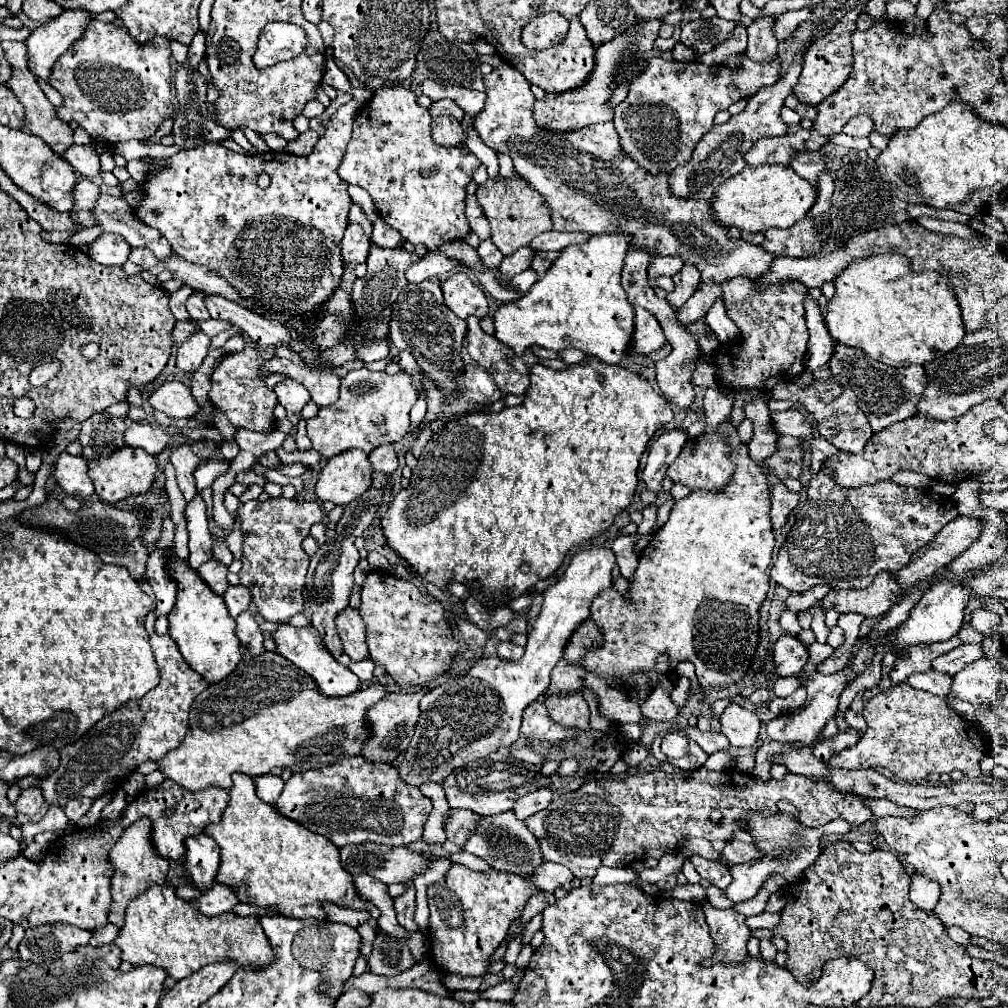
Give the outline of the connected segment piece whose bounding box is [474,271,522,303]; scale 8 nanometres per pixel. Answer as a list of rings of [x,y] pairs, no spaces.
[[[474,271],[476,279],[480,282],[480,285],[498,301],[502,303],[510,303],[510,301],[516,301],[522,297],[522,293],[514,291],[514,289],[506,289],[500,285],[500,281],[492,275],[492,273],[484,271]]]

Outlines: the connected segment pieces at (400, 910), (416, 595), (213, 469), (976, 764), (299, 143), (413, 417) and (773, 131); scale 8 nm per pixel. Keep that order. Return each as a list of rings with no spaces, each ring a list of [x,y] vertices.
[[[408,881],[406,887],[408,887],[406,893],[394,900],[394,908],[399,924],[408,932],[413,933],[418,931],[418,923],[414,921],[414,911],[416,911],[416,891],[412,881]]]
[[[370,573],[362,587],[360,615],[366,623],[366,643],[370,659],[384,665],[386,673],[402,689],[424,687],[450,671],[458,657],[458,641],[444,617],[442,603],[410,581],[396,579],[390,573]]]
[[[208,461],[204,465],[200,465],[196,471],[194,471],[194,479],[196,479],[196,487],[198,491],[202,491],[204,487],[210,487],[212,481],[226,473],[228,471],[228,463],[226,461]]]
[[[908,683],[892,685],[888,691],[880,691],[874,695],[862,711],[862,717],[866,719],[866,731],[860,737],[856,745],[850,749],[836,753],[830,763],[826,763],[830,769],[872,769],[872,767],[888,767],[896,777],[900,777],[906,783],[918,783],[926,779],[930,773],[950,773],[954,769],[962,771],[966,777],[976,779],[982,775],[980,771],[980,759],[987,753],[986,741],[983,735],[974,727],[974,723],[964,721],[958,713],[948,709],[946,699],[940,699],[928,691],[920,691],[910,687]]]
[[[308,129],[308,131],[300,133],[298,139],[290,141],[286,145],[286,151],[292,153],[292,155],[298,155],[298,157],[304,157],[304,155],[310,155],[312,153],[312,149],[314,149],[316,143],[318,143],[318,133],[312,131],[312,129]]]
[[[422,388],[420,389],[419,392],[420,392],[419,398],[410,411],[410,420],[415,425],[419,425],[421,423],[421,421],[424,418],[424,415],[426,413],[426,409],[427,409],[427,403],[425,400],[426,392]]]
[[[812,39],[804,41],[802,47],[796,53],[796,59],[790,63],[788,71],[784,75],[780,75],[780,79],[766,87],[766,89],[758,89],[758,93],[754,93],[754,97],[748,99],[746,109],[738,115],[732,115],[728,123],[724,125],[714,125],[710,133],[706,133],[698,147],[692,153],[692,159],[684,165],[680,165],[678,169],[674,169],[674,173],[668,175],[670,187],[678,197],[684,199],[706,199],[712,201],[716,187],[726,179],[732,177],[736,173],[740,173],[744,169],[744,153],[746,149],[750,149],[758,139],[762,137],[774,137],[774,135],[786,135],[788,125],[784,125],[784,121],[780,119],[780,109],[784,105],[784,99],[792,93],[792,87],[798,83],[800,77],[800,69],[802,69],[802,55],[806,51],[806,47],[810,45]]]

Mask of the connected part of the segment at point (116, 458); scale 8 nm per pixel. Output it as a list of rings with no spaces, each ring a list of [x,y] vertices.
[[[124,447],[124,449],[114,451],[114,455],[106,459],[90,461],[90,477],[94,481],[96,495],[106,503],[118,503],[130,495],[140,495],[140,493],[150,491],[154,485],[156,473],[158,473],[156,457],[138,447]]]

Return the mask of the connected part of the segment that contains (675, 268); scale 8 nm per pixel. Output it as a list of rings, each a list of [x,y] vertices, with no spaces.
[[[652,257],[652,263],[648,267],[648,279],[656,279],[660,275],[674,275],[682,269],[682,261],[678,257]]]

